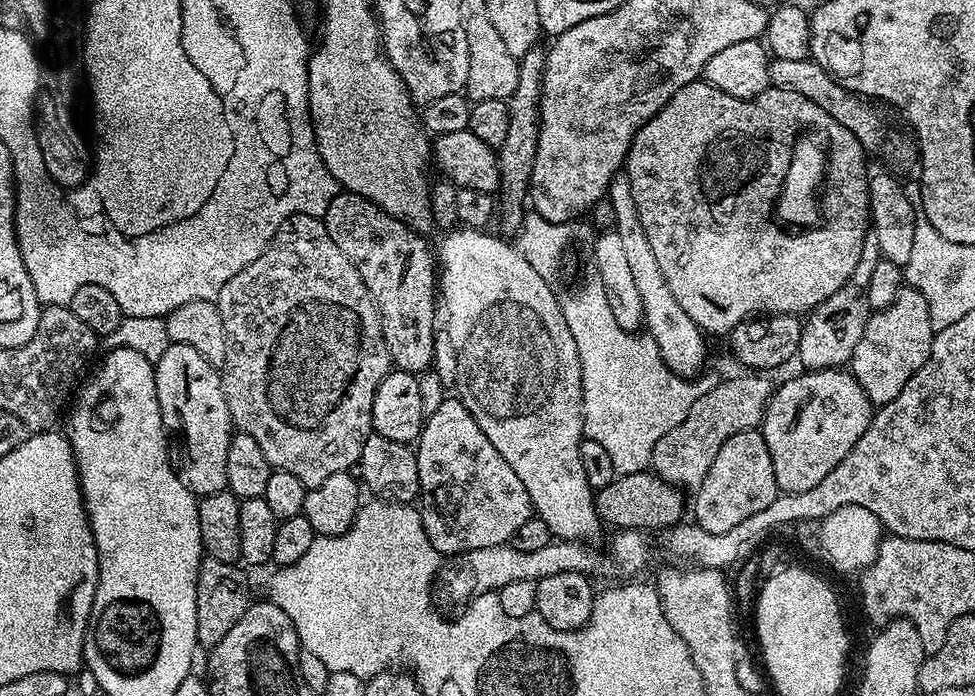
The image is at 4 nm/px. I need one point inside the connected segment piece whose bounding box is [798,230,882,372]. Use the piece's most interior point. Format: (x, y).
(831, 330)

